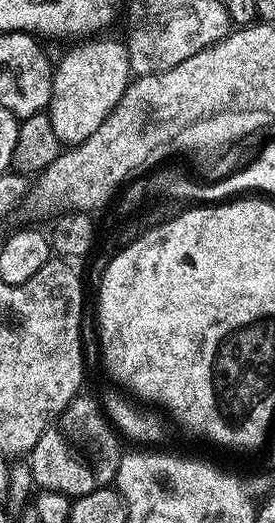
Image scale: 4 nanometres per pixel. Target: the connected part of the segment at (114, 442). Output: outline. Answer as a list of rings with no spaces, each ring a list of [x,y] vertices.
[[[80,393],[65,410],[59,412],[51,426],[41,433],[37,445],[29,452],[32,481],[36,488],[78,497],[93,493],[98,487],[114,484],[119,468],[120,436],[103,415],[94,398]]]

